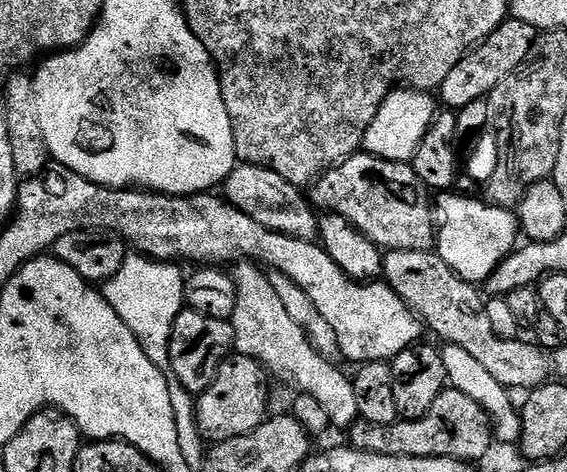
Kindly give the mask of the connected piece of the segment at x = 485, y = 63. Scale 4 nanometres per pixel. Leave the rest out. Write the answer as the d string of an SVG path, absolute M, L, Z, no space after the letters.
M506 18L483 43L466 53L459 66L447 74L447 78L443 78L439 89L440 103L446 109L459 110L463 106L471 106L471 102L476 100L485 100L495 90L495 86L507 78L507 74L515 71L528 58L538 35L538 29L532 28L527 22Z

